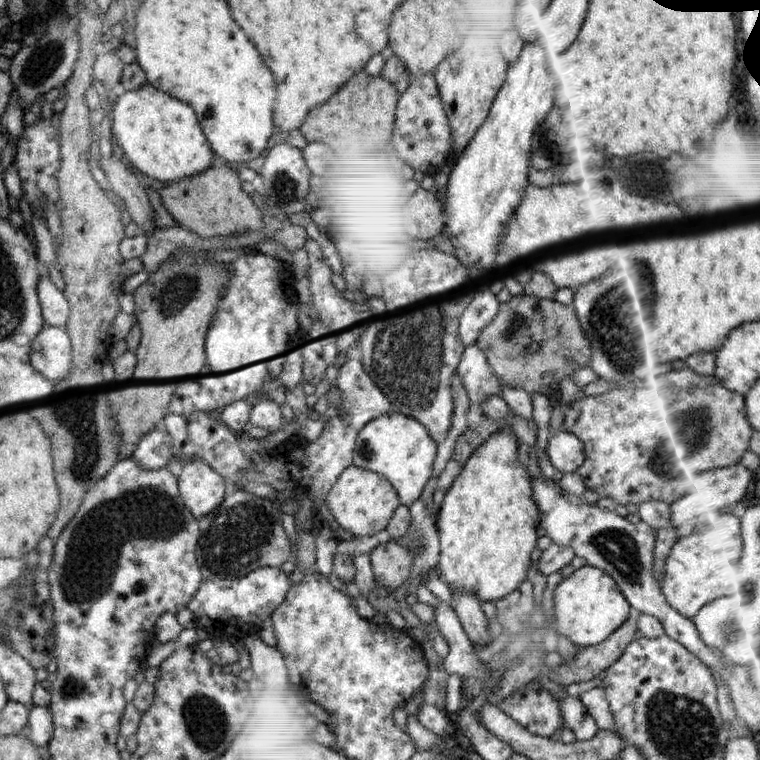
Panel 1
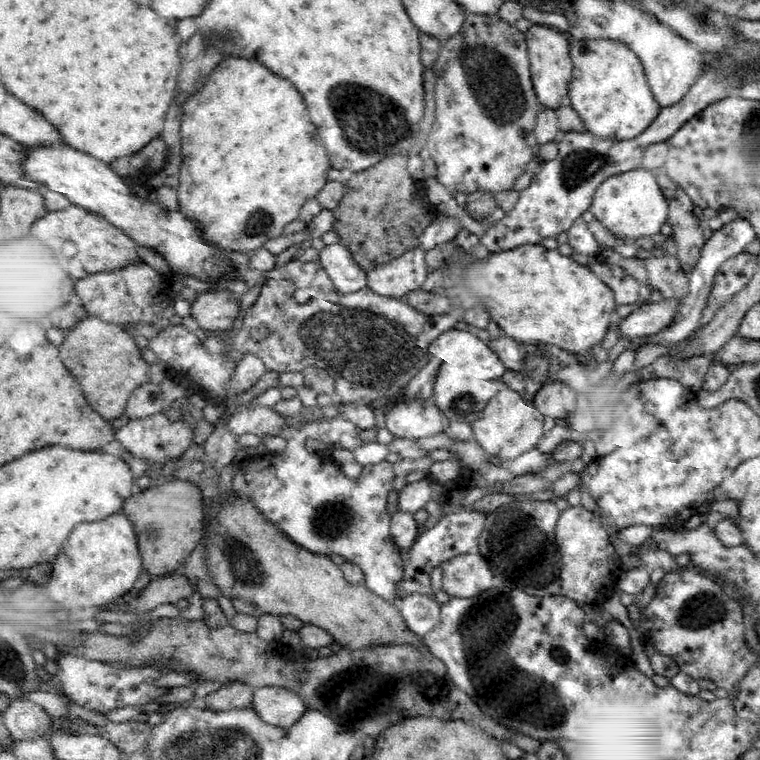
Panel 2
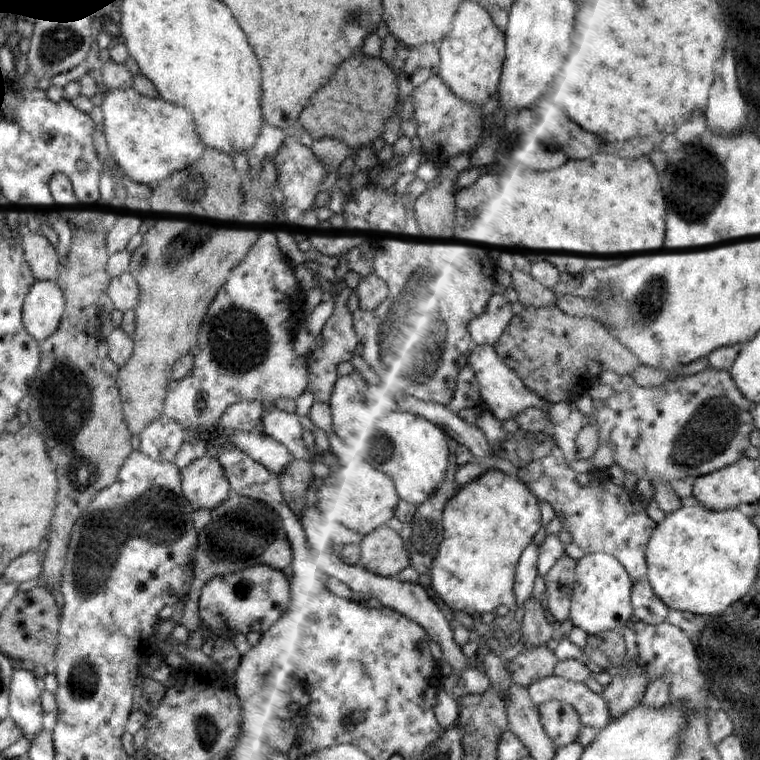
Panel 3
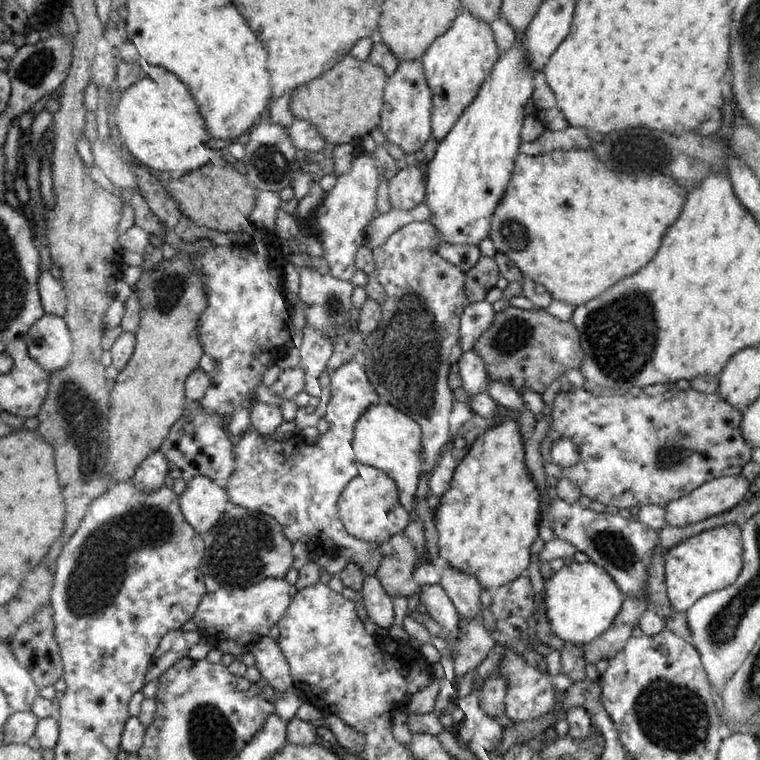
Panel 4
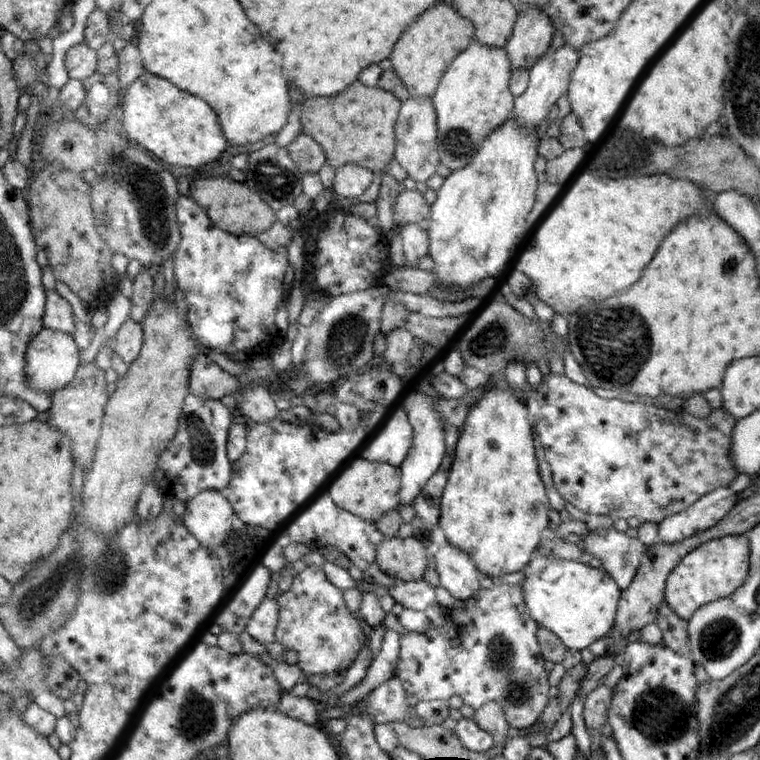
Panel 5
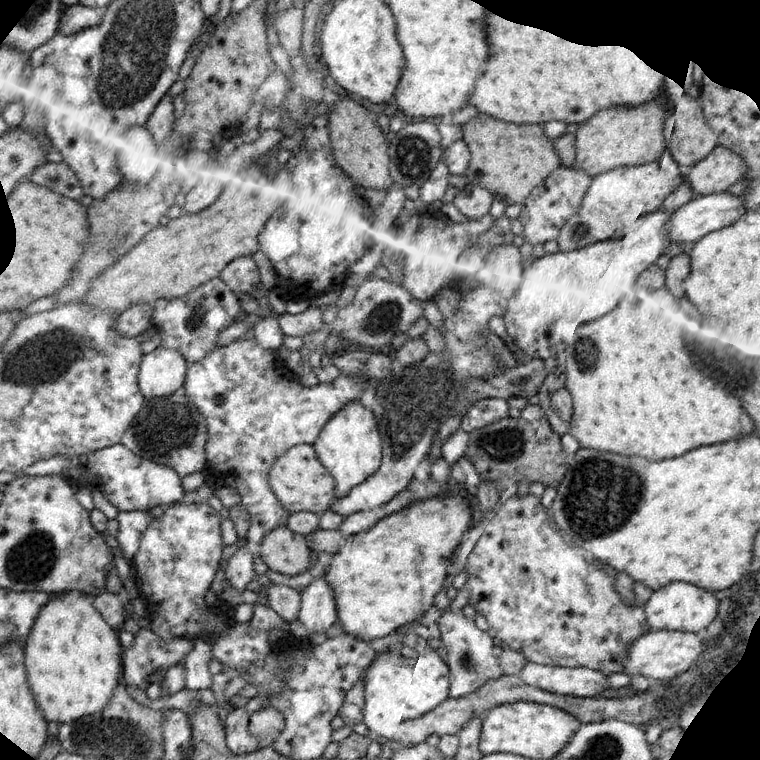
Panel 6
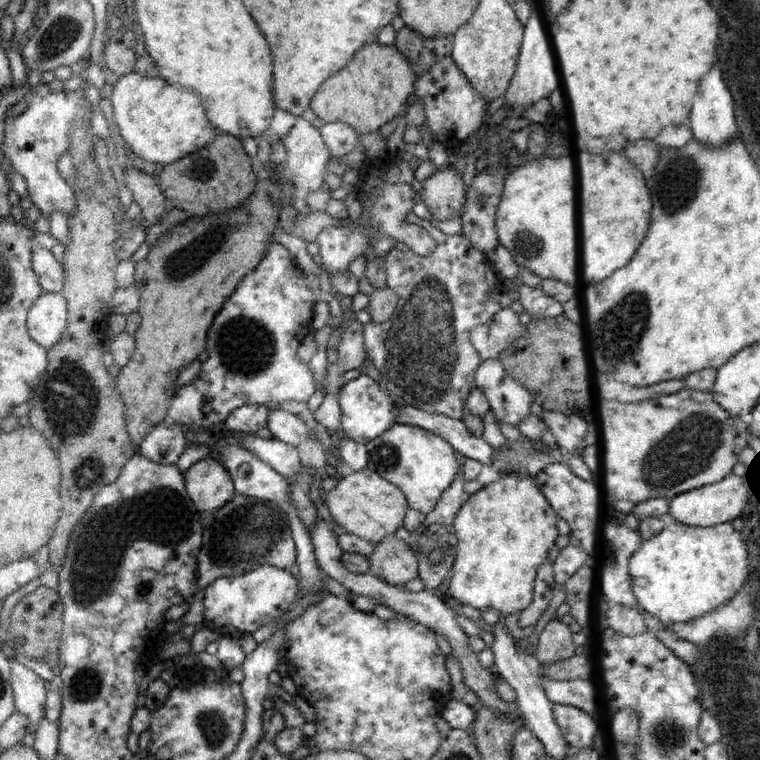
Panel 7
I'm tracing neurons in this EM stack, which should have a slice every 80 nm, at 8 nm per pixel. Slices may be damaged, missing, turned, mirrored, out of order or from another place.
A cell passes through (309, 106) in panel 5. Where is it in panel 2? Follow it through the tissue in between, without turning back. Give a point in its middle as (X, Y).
(107, 360)

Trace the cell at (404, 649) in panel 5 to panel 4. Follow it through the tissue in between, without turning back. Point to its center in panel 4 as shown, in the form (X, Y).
(530, 694)

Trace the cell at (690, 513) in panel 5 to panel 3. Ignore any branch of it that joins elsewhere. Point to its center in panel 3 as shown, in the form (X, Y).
(742, 484)

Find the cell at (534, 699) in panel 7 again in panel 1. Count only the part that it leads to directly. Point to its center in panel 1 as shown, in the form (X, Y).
(469, 609)

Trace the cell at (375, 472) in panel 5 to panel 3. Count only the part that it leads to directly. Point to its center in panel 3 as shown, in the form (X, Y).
(357, 496)

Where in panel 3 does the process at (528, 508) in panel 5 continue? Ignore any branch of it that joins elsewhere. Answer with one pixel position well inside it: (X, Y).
(487, 526)

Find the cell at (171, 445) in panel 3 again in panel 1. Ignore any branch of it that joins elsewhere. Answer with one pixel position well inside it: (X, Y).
(153, 452)

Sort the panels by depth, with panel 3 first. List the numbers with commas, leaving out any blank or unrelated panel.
3, 7, 2, 1, 4, 6, 5

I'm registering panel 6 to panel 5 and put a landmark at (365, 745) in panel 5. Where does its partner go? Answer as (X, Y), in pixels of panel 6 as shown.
(145, 677)

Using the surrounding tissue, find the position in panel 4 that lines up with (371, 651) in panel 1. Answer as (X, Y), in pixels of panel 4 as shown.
(375, 660)

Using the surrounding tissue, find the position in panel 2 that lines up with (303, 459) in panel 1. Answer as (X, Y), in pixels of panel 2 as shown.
(455, 473)

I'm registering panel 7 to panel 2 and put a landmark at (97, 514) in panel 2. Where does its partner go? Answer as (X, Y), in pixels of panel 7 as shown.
(211, 113)

